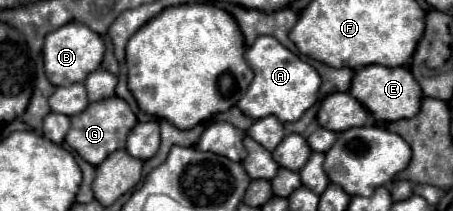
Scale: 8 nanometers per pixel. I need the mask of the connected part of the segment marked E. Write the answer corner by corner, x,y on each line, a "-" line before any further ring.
383,65
363,67
355,73
349,93
355,95
355,99
359,99
359,103
363,103
363,107
377,121
399,121
415,117
421,105
421,87
415,83
411,71
405,67
395,67
395,69

